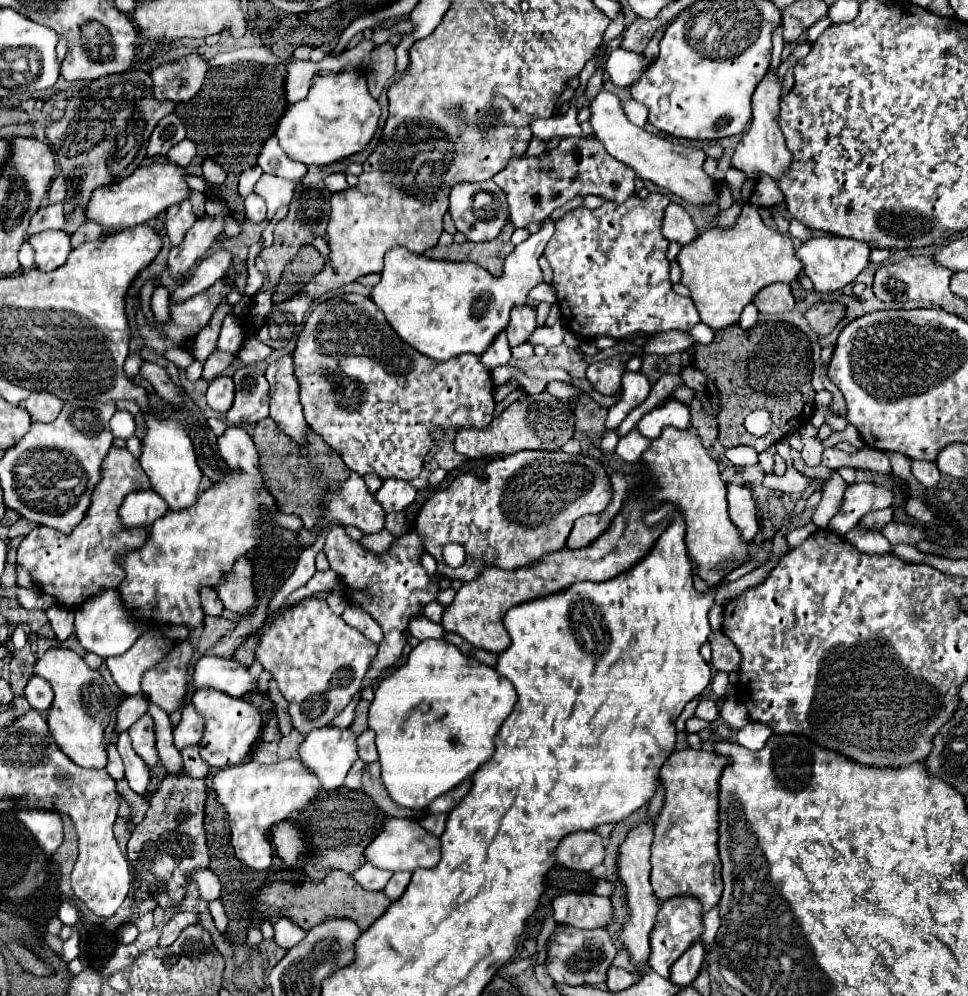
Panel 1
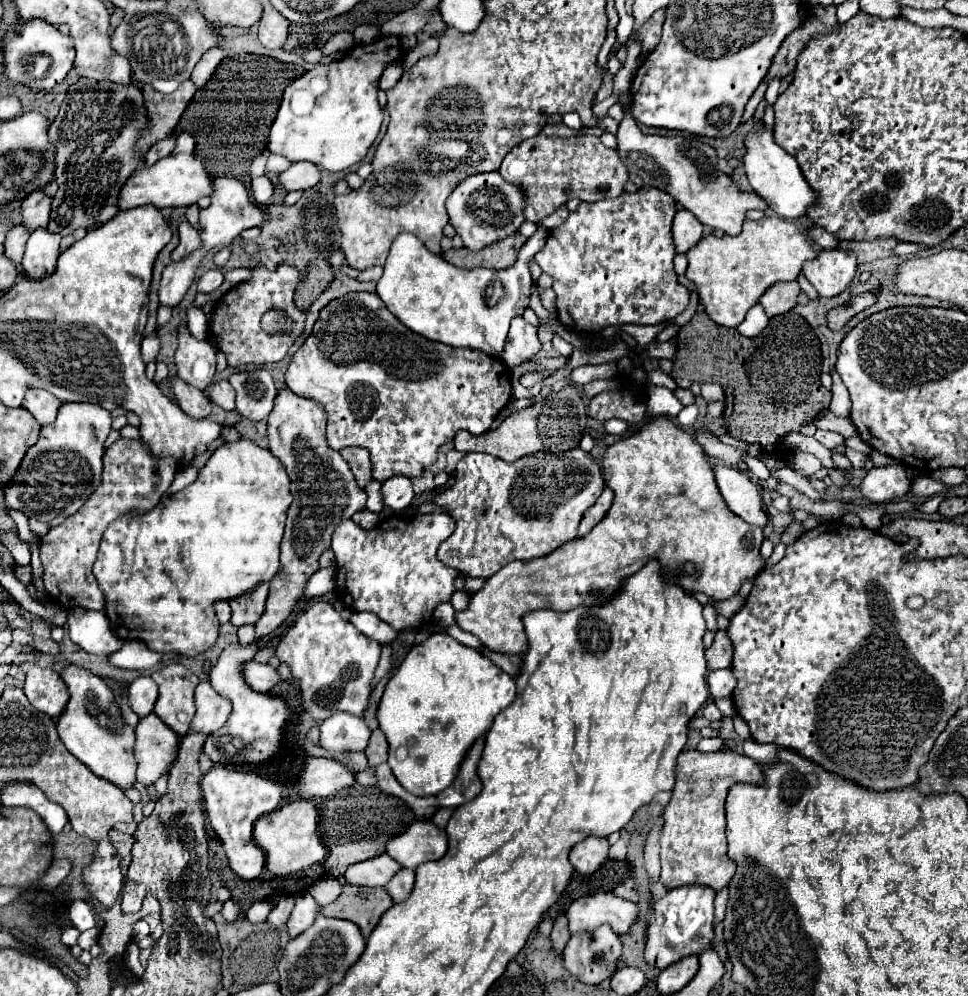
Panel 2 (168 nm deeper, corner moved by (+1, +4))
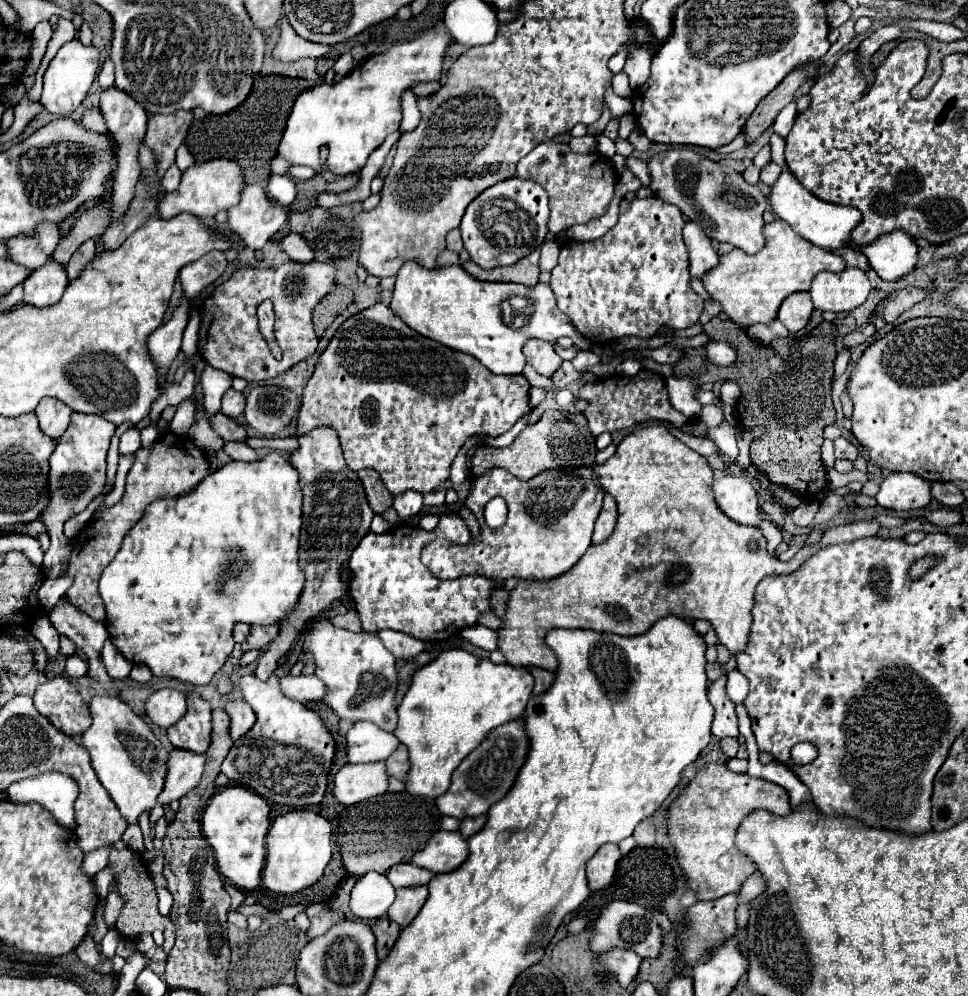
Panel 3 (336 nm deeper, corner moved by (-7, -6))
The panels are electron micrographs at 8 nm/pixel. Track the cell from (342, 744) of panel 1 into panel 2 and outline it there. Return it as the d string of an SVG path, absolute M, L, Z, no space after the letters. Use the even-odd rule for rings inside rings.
M337 712L321 724L321 746L329 752L361 752L369 744L371 728L363 718Z

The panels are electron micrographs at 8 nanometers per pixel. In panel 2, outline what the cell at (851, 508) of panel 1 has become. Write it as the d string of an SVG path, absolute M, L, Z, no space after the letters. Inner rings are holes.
M891 462L889 466L869 470L861 484L861 492L867 500L881 504L903 498L905 494L909 494L911 484L913 480L907 468L899 462Z

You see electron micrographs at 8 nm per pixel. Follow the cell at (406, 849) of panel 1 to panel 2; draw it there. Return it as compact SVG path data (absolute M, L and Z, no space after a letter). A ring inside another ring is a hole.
M417 820L407 828L405 834L395 836L387 842L387 854L405 868L417 868L423 862L439 860L445 856L445 852L447 852L447 832L439 830L431 820Z

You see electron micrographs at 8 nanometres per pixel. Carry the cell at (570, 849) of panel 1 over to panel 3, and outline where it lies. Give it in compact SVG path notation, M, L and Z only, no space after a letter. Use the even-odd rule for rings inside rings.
M603 844L593 854L593 858L587 862L587 880L591 890L601 890L611 884L619 858L621 858L621 852L617 844Z

